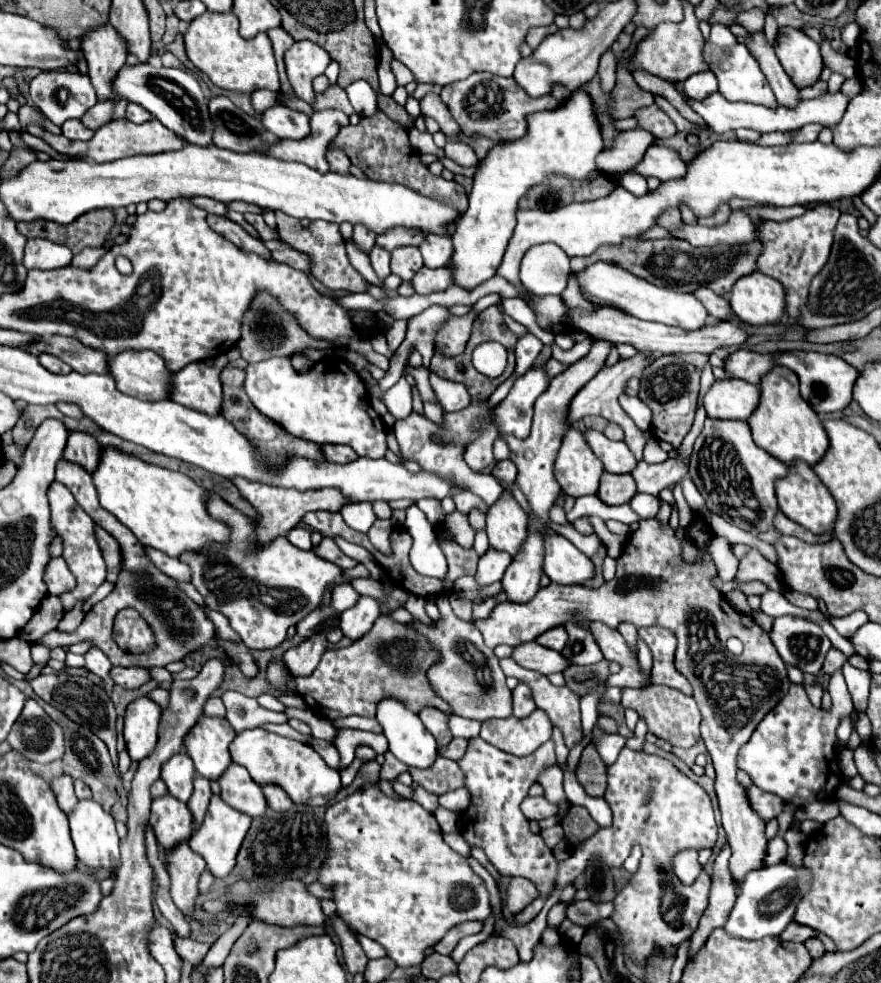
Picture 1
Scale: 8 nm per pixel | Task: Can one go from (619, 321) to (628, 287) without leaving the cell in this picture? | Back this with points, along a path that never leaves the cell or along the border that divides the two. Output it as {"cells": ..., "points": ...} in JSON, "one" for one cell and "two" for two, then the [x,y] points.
{"cells":"two","points":[[611,306],[616,306],[624,311],[624,313],[629,313],[638,319],[646,321],[681,327],[690,331],[700,327]]}

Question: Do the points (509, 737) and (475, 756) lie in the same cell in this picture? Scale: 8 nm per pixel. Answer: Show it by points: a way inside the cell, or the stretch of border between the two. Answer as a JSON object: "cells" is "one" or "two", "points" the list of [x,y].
{"cells":"two","points":[[476,735],[490,743],[490,745],[518,757],[531,755],[552,738]]}

